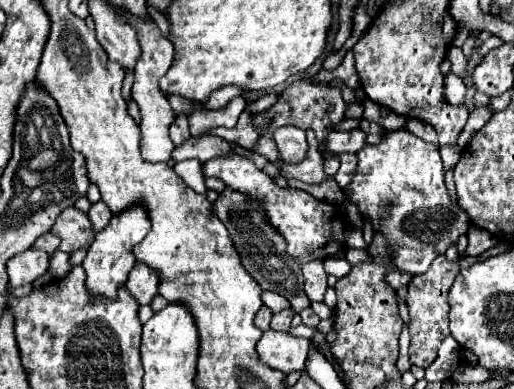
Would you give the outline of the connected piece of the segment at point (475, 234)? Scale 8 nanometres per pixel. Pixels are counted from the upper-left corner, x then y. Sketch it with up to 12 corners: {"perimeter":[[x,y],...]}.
{"perimeter":[[475,224],[469,228],[467,256],[479,256],[495,246],[495,240]]}

